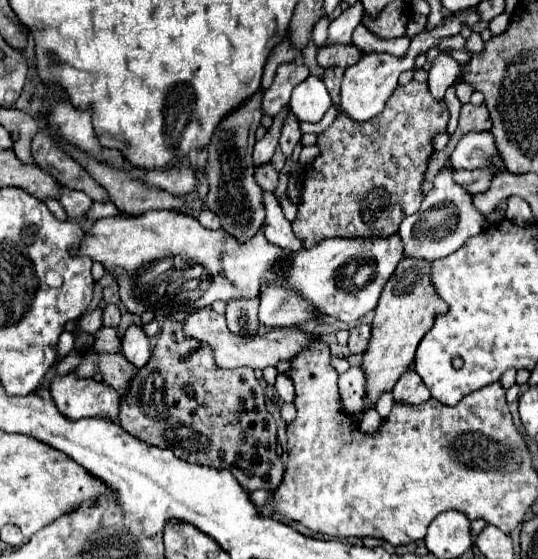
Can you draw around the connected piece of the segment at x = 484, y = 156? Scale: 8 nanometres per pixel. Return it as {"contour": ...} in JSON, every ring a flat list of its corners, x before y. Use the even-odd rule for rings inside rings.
{"contour":[[491,131,481,133,467,133,455,147,451,155,451,167,453,169,489,169,493,173,505,171,503,159,497,151,497,145,493,141]]}

